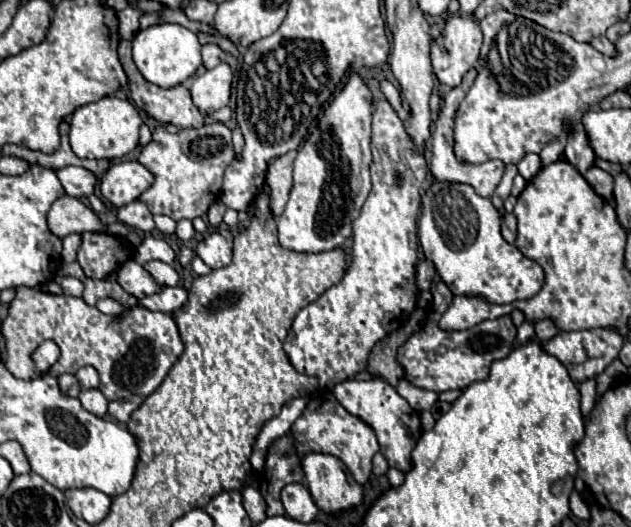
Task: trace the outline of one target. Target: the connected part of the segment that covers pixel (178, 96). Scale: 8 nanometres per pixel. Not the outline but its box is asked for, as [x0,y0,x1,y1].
[117,40,203,128]

